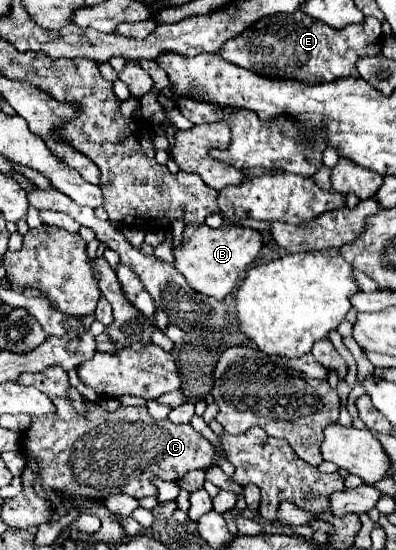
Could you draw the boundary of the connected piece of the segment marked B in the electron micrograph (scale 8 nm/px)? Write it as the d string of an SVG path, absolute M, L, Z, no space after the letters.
M188 224L182 236L184 238L180 248L174 248L176 270L184 274L184 278L196 292L202 292L204 296L216 300L224 300L238 286L242 274L246 272L246 266L256 260L264 246L262 234L258 230L236 224L226 224L218 230L206 224Z

